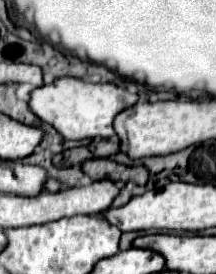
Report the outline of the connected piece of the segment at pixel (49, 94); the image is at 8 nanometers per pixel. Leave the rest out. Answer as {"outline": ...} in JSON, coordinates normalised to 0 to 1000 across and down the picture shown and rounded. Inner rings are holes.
{"outline":[[[273,285],[245,307],[208,307],[144,336],[134,394],[199,438],[245,453],[310,511],[394,511],[394,504],[532,504],[523,438],[532,423],[616,387],[644,365],[634,343],[588,336],[532,307],[403,307],[375,285]]]}

